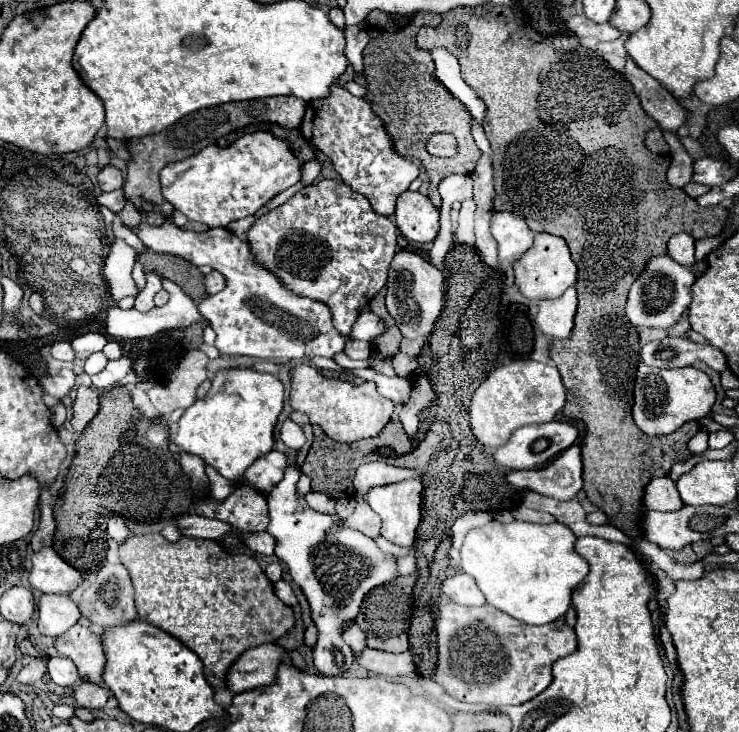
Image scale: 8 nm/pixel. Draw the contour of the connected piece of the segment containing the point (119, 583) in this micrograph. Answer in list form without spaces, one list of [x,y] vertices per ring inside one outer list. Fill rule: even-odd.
[[[104,562],[98,568],[96,580],[84,590],[80,604],[78,604],[82,616],[86,616],[92,626],[106,630],[110,626],[122,626],[136,618],[136,606],[134,606],[134,584],[130,580],[130,572],[124,568],[124,564],[108,564]]]

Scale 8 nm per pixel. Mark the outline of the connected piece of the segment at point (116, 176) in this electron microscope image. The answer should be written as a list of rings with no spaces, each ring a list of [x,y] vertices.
[[[106,166],[102,168],[102,172],[98,174],[98,180],[100,180],[100,188],[104,192],[112,192],[112,190],[118,190],[124,186],[124,178],[122,178],[122,170],[116,168],[116,166]]]

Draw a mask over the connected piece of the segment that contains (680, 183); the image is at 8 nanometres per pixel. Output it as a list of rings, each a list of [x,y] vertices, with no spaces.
[[[676,140],[670,144],[670,168],[668,168],[668,184],[676,188],[684,188],[688,182],[692,182],[694,172],[694,160],[688,156],[688,152],[682,148],[682,144]]]

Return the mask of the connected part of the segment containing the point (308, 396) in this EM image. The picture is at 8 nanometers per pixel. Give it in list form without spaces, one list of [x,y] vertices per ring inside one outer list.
[[[296,364],[292,370],[290,406],[294,410],[304,412],[310,418],[310,424],[322,426],[322,430],[332,440],[342,444],[352,444],[364,438],[376,438],[394,412],[394,402],[380,396],[372,382],[362,382],[354,386],[344,380],[324,378],[310,364]]]

